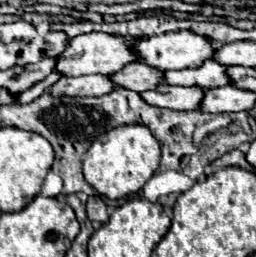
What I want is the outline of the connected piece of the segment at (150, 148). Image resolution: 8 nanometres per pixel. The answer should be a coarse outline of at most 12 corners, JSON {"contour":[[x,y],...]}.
{"contour":[[116,127],[86,151],[84,179],[108,199],[156,173],[148,127]]}

